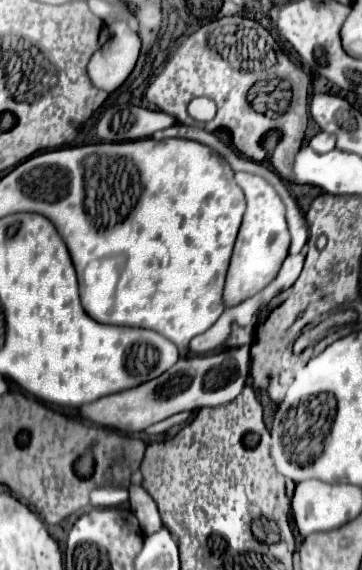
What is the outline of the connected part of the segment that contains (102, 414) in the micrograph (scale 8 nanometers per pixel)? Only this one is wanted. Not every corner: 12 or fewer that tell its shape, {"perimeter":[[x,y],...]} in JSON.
{"perimeter":[[250,346],[180,358],[80,408],[122,434],[238,398]]}

